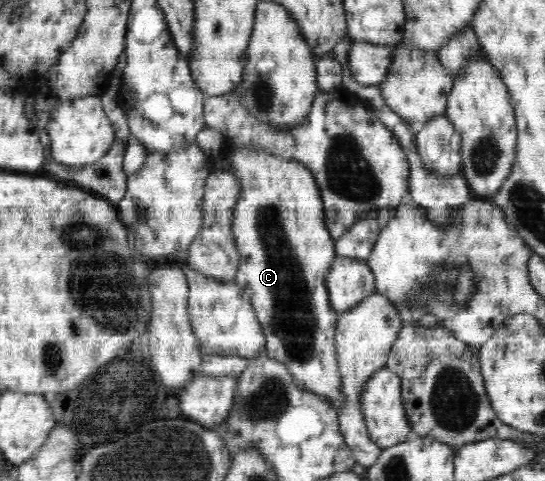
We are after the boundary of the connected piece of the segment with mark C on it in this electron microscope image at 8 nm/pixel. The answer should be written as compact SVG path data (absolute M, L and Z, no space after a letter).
M247 147L234 149L230 163L230 171L241 185L231 224L232 237L240 256L235 282L250 296L252 307L266 336L264 352L276 362L286 364L298 387L326 398L330 406L334 406L334 410L341 415L345 395L342 393L335 344L336 323L340 313L330 306L326 287L328 271L338 255L335 239L326 228L324 204L316 178L298 160L286 160L265 151L257 153Z

